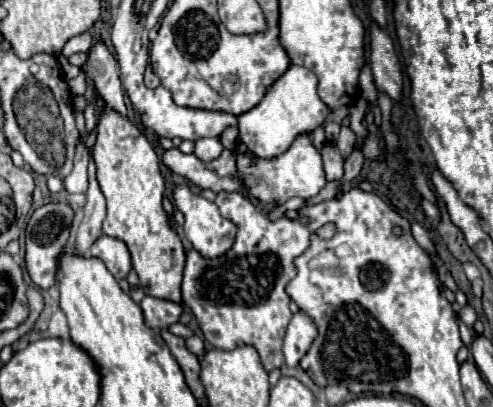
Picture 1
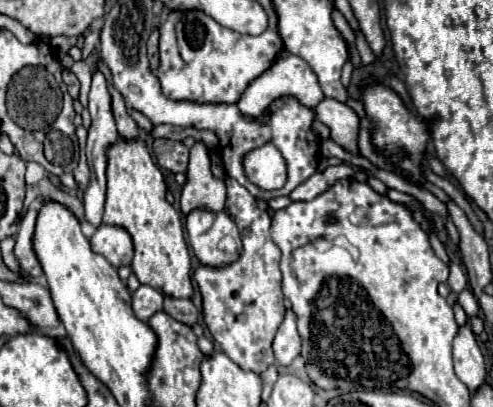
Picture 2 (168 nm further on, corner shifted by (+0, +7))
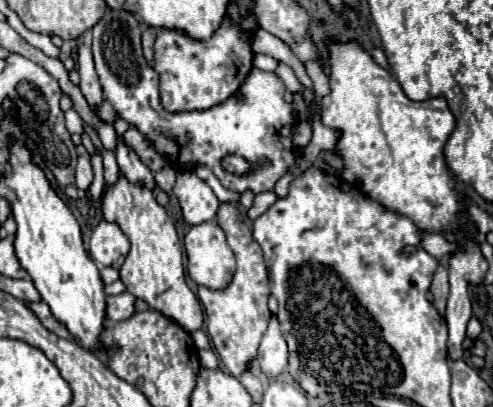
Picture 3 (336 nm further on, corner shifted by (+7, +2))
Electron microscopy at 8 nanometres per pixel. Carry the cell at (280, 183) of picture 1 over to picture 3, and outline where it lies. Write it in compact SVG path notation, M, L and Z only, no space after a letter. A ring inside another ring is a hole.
M108 10L102 20L92 28L92 54L94 54L94 64L96 64L96 72L100 76L100 84L102 90L106 94L106 100L116 108L118 116L124 118L128 124L136 126L152 144L158 152L166 154L174 166L198 166L204 164L208 166L218 180L236 192L246 192L252 190L254 194L260 192L272 192L274 184L290 172L290 168L294 166L296 158L298 158L298 148L292 142L292 130L296 124L296 112L292 102L286 102L286 88L282 84L282 80L272 74L272 72L262 72L258 68L252 68L252 72L248 74L248 78L244 80L244 84L240 86L240 92L244 94L244 100L238 102L236 96L230 96L226 102L212 106L208 110L200 110L200 112L166 112L160 104L160 96L158 96L158 74L146 64L144 56L142 56L142 46L140 46L140 24L136 20L136 16L128 10ZM228 154L236 154L242 156L250 162L258 162L258 160L270 160L268 166L260 168L256 172L256 176L234 176L230 172L226 172L222 168L222 158Z

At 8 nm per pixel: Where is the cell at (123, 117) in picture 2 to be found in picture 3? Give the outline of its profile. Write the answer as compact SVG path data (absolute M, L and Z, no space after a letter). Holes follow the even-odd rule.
M118 136L118 142L116 142L116 160L118 160L120 170L130 182L142 182L148 188L156 186L154 174L140 162L140 158L136 158L136 154L132 154L130 146L124 146L122 136Z

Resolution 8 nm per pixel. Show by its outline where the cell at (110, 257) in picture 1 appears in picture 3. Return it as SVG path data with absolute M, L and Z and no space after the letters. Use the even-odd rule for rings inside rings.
M102 220L96 226L96 230L92 232L88 250L90 250L92 258L96 262L100 262L102 266L112 266L112 268L120 270L130 252L130 242L124 236L124 232L120 230L120 226L116 226L114 222Z

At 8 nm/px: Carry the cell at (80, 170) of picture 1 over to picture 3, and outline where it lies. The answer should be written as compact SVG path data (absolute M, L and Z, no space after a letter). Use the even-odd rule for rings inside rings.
M80 144L76 146L78 148L78 166L76 166L76 186L80 190L88 190L90 184L92 184L92 164L90 164L90 154L86 152L86 148Z

